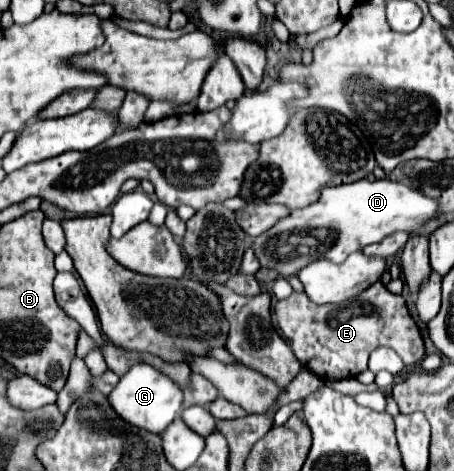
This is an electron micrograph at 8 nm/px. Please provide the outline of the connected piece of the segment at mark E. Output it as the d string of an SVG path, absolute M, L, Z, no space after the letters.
M382 281L342 305L314 305L306 293L294 291L288 299L276 303L274 313L278 329L296 359L324 381L350 379L366 371L368 357L376 347L394 349L406 365L414 365L424 357L420 329L410 317L404 297L390 293Z

